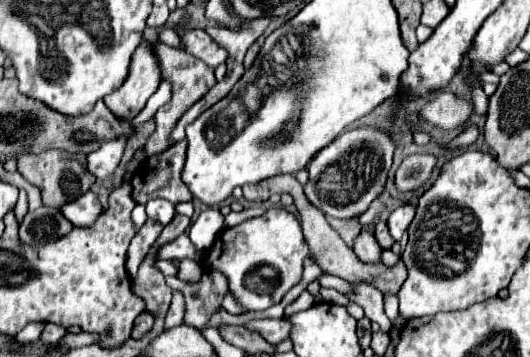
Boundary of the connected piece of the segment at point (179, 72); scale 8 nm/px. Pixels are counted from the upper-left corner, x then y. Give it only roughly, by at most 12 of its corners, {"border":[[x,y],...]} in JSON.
{"border":[[156,44],[172,100],[156,112],[146,156],[172,146],[170,134],[216,84],[214,70],[184,50]]}

